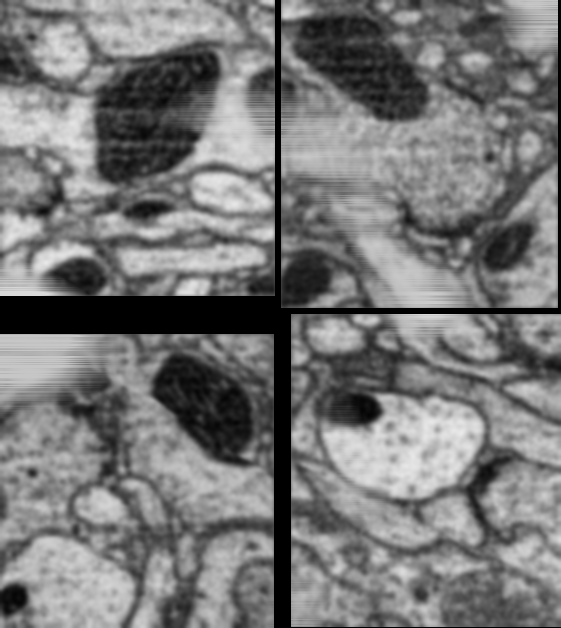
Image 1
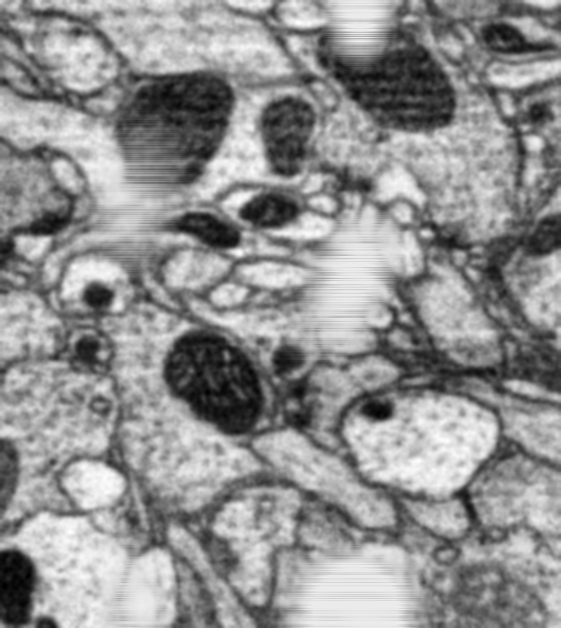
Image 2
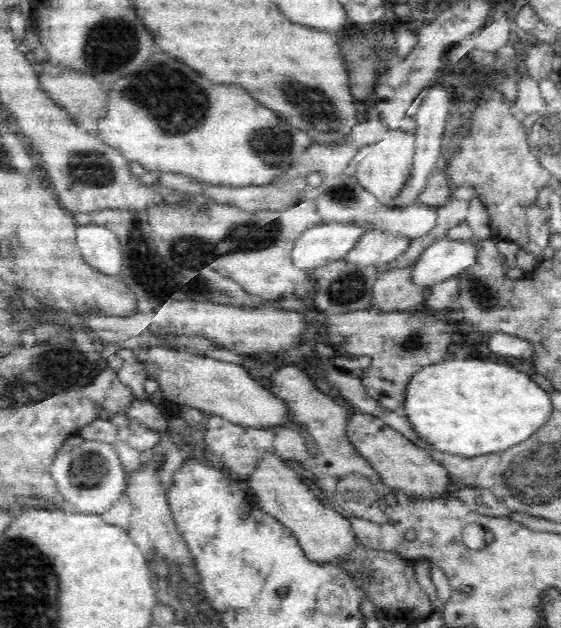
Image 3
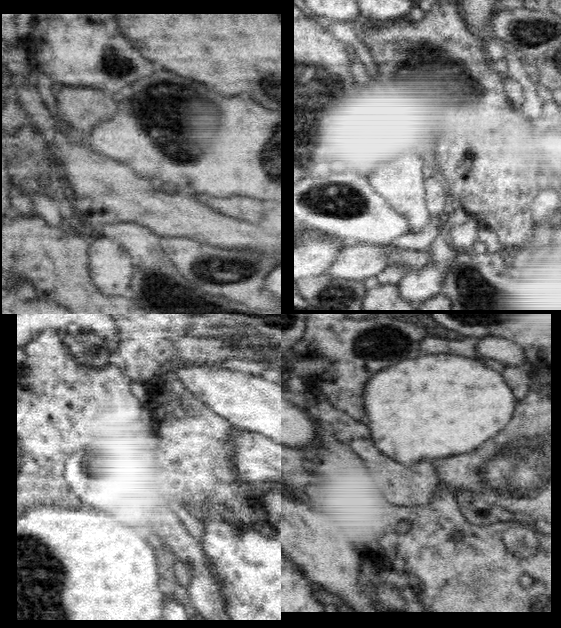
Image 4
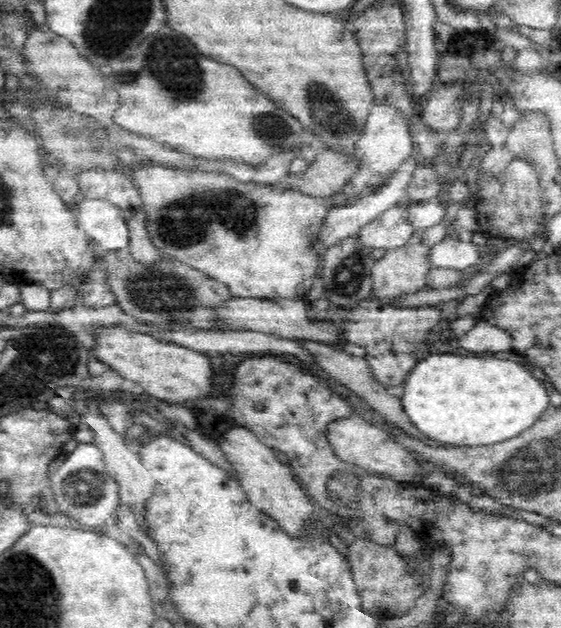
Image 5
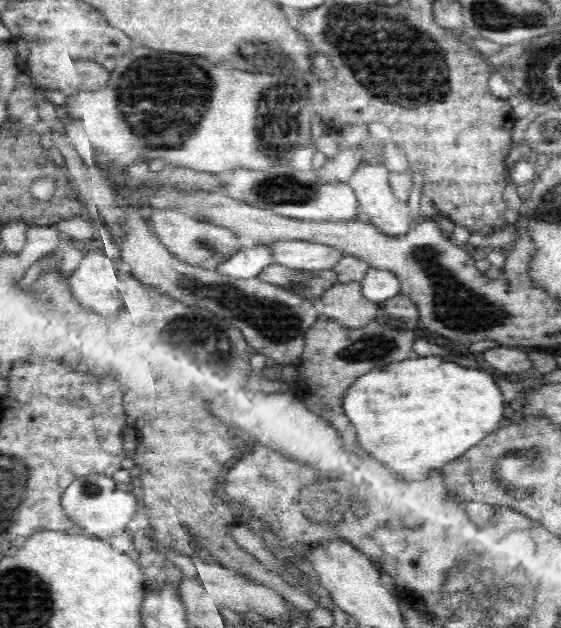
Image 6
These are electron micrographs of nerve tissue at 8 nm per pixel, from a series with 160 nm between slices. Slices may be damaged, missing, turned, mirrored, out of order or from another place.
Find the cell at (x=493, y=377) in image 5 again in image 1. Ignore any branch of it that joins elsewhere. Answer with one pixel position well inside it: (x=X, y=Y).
(x=398, y=445)

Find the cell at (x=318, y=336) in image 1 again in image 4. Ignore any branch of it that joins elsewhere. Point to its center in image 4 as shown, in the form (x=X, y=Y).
(x=384, y=304)

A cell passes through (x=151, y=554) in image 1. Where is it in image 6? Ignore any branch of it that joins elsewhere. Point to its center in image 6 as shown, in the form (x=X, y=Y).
(x=165, y=617)

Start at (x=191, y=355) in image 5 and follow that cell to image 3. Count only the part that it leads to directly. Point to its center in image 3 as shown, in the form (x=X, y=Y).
(x=214, y=386)

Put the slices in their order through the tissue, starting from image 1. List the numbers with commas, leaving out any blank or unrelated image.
1, 2, 6, 4, 3, 5

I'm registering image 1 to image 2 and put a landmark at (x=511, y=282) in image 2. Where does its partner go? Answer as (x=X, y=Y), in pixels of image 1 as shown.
(x=498, y=271)

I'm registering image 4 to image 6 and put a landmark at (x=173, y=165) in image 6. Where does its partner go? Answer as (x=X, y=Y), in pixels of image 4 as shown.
(x=185, y=197)

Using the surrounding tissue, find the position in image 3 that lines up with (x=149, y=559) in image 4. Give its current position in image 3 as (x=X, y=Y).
(x=140, y=561)

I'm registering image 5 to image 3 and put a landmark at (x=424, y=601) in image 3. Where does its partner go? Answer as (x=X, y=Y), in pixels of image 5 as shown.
(x=407, y=602)

